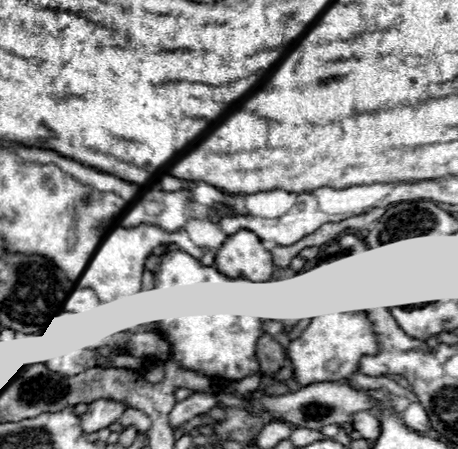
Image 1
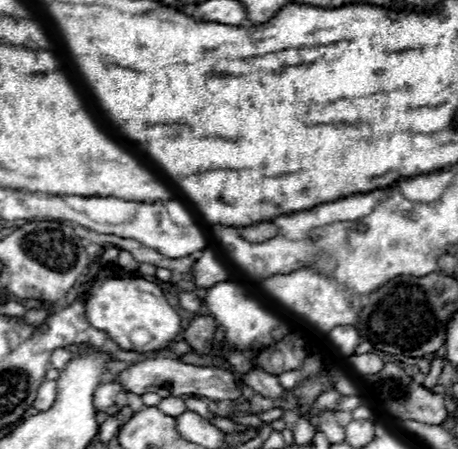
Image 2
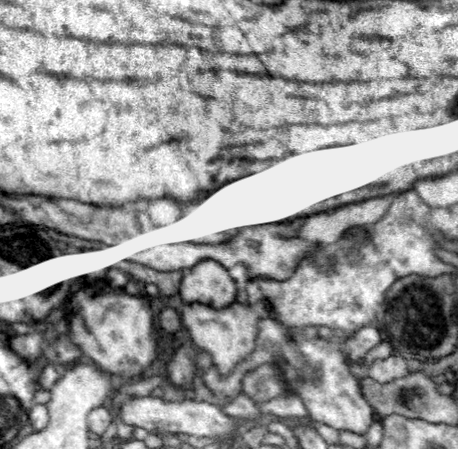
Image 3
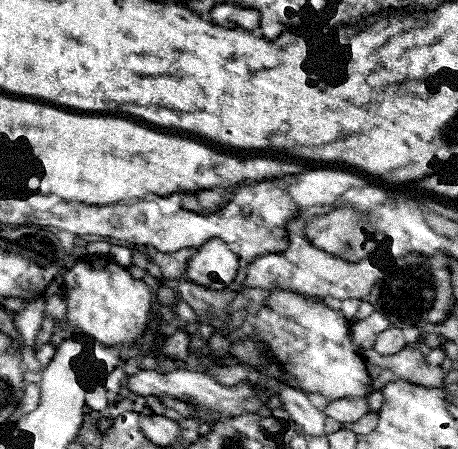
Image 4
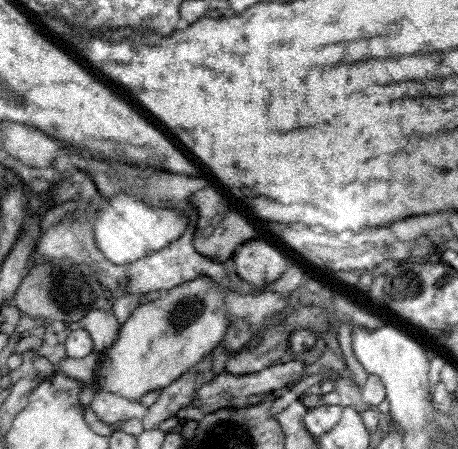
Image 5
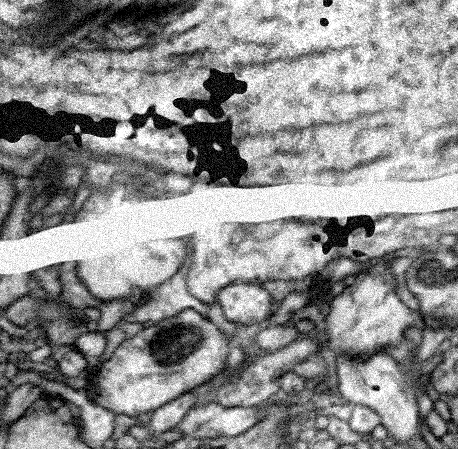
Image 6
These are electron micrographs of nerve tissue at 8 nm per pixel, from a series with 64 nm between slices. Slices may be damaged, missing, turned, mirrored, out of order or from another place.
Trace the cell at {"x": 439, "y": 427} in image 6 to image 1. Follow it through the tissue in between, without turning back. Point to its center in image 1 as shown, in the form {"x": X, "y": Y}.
{"x": 416, "y": 417}

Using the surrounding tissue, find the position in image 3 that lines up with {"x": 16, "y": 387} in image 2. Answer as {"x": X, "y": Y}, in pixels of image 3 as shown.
{"x": 13, "y": 406}

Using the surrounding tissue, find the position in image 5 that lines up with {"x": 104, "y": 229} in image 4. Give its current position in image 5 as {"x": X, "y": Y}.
{"x": 341, "y": 261}

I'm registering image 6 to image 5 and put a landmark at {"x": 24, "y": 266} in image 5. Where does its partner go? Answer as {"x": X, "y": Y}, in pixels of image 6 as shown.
{"x": 14, "y": 292}

